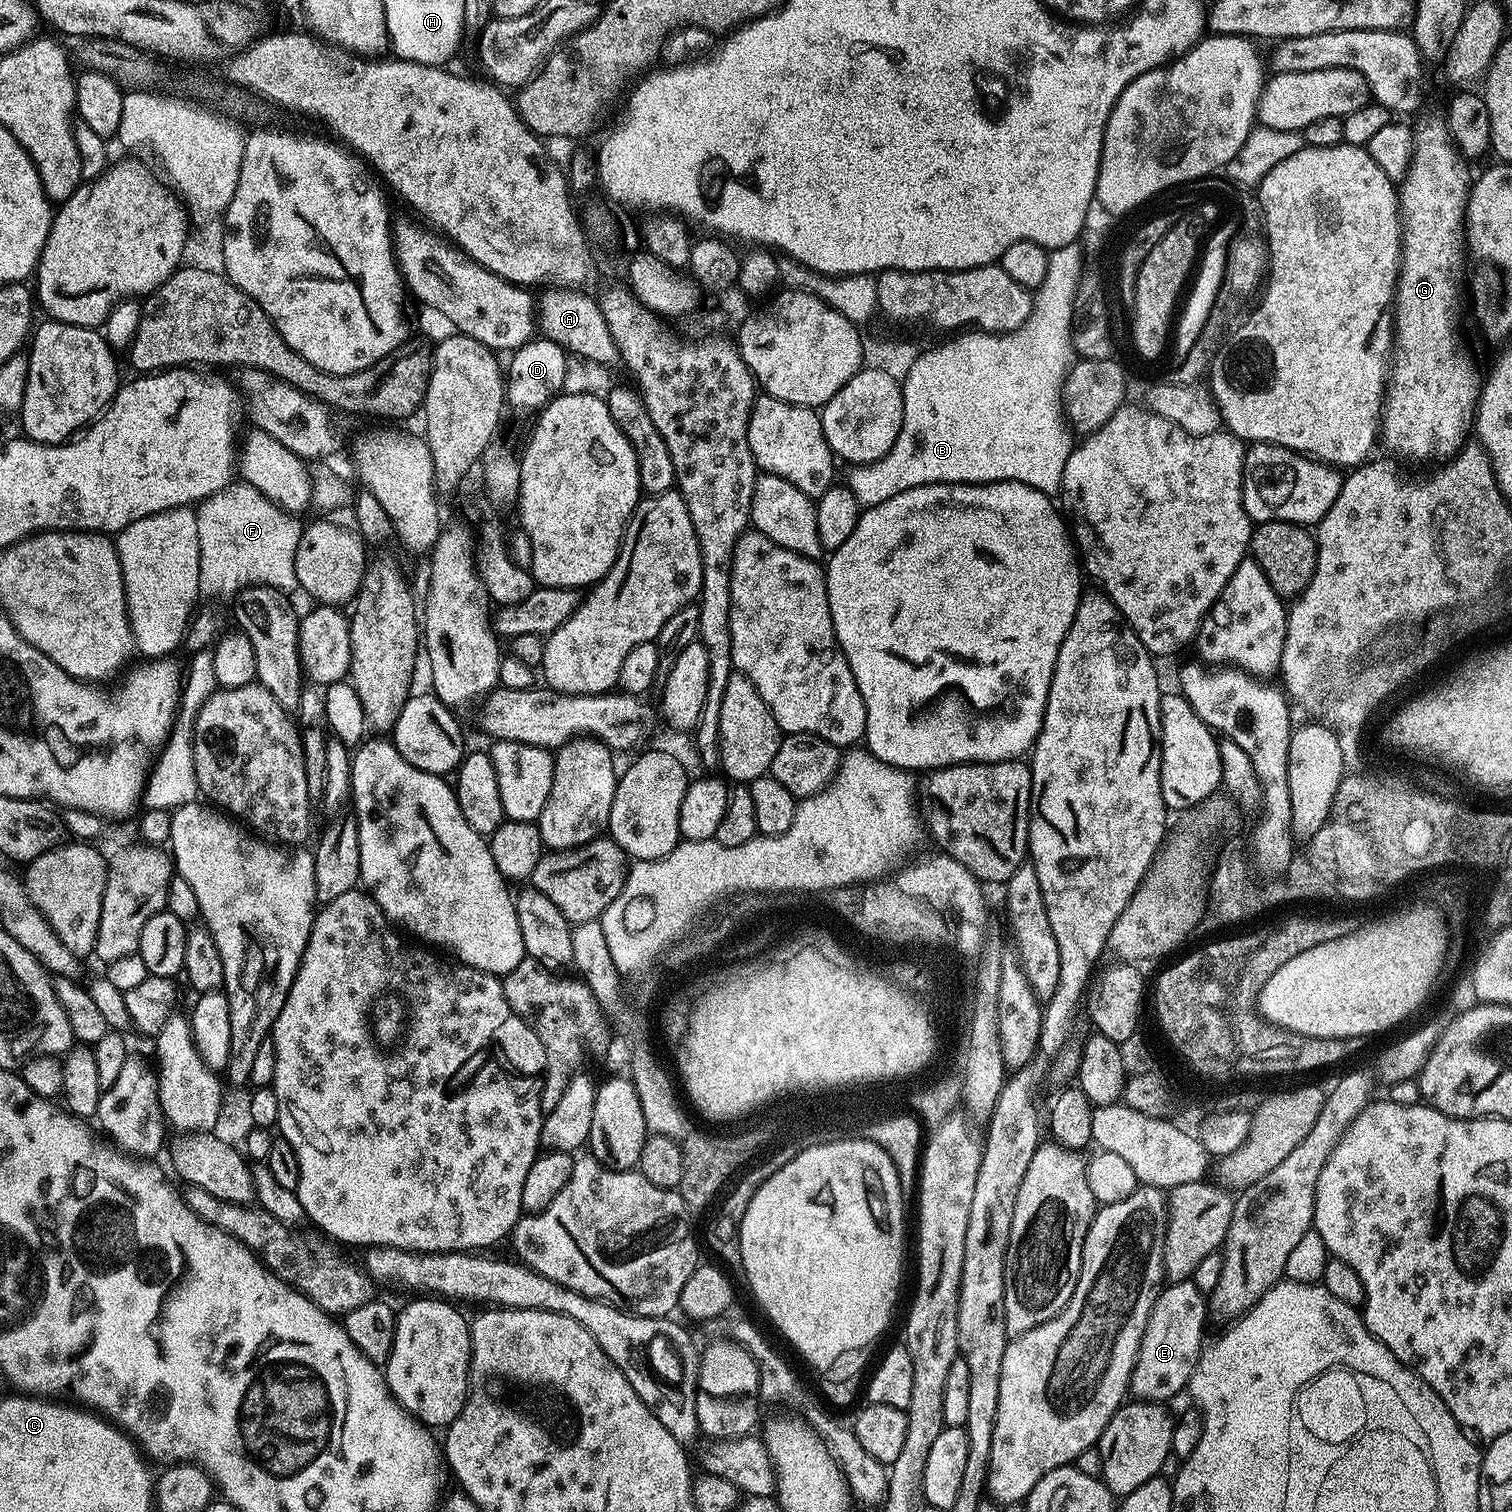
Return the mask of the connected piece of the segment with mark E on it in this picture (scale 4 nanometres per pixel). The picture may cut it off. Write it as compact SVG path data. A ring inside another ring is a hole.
M1191 1279L1186 1280L1178 1280L1172 1283L1169 1283L1167 1287L1163 1289L1153 1299L1152 1301L1152 1313L1148 1316L1148 1321L1146 1322L1146 1330L1144 1331L1144 1335L1139 1337L1138 1344L1140 1344L1140 1349L1134 1352L1136 1358L1136 1365L1133 1366L1133 1374L1131 1380L1130 1392L1133 1397L1142 1399L1142 1400L1151 1400L1153 1402L1168 1402L1168 1399L1171 1396L1176 1396L1181 1391L1182 1393L1187 1389L1188 1383L1192 1381L1192 1375L1194 1374L1194 1370L1198 1366L1198 1362L1200 1361L1200 1354L1204 1351L1206 1347L1206 1339L1204 1340L1204 1323L1208 1320L1208 1314L1210 1315L1210 1304L1206 1299L1205 1293L1200 1292L1198 1290L1198 1286L1192 1283Z

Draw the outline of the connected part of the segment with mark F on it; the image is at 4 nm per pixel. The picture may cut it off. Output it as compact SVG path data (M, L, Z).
M238 482L231 485L228 489L208 497L207 500L201 501L197 507L197 518L199 536L199 586L203 595L214 594L222 596L230 594L230 596L234 596L249 587L269 587L277 588L283 592L291 592L290 590L296 590L299 587L295 574L295 556L303 533L303 525L299 524L297 517L294 517L291 513L284 512L278 505L266 498L265 495L262 495L254 484Z

